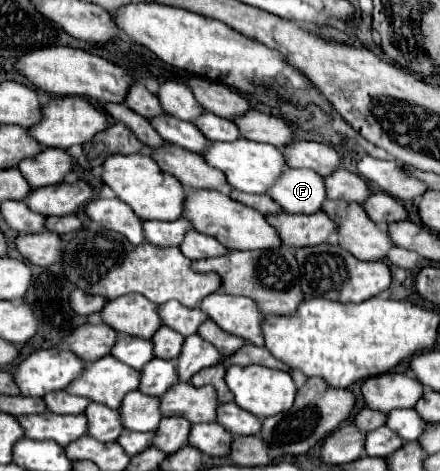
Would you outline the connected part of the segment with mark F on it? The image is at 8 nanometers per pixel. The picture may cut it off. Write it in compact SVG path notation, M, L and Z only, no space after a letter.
M285 169L267 195L283 207L285 213L315 213L325 201L323 177L315 171Z

